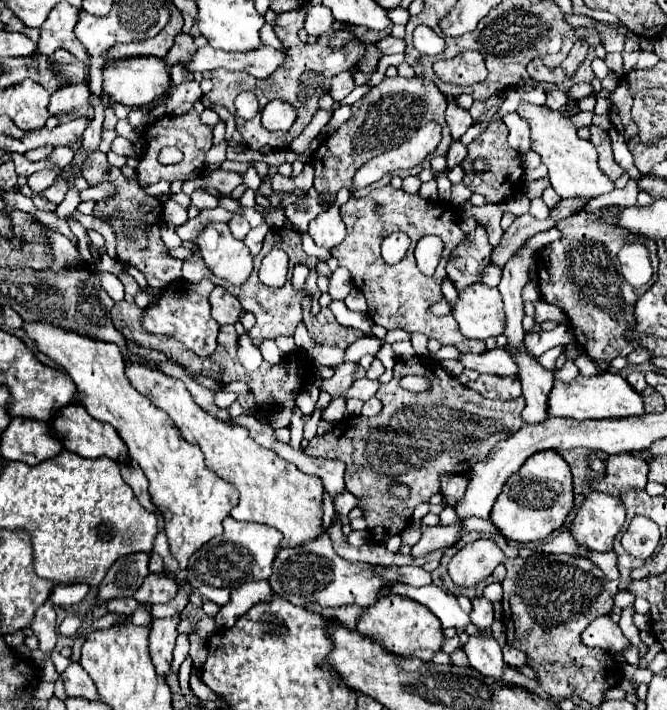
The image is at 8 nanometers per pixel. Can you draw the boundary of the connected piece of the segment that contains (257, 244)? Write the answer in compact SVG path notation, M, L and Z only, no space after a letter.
M261 225L261 227L257 227L257 229L251 229L246 235L243 241L250 242L249 248L251 255L257 255L257 253L261 251L261 247L263 247L263 237L265 237L267 231L269 231L269 225Z

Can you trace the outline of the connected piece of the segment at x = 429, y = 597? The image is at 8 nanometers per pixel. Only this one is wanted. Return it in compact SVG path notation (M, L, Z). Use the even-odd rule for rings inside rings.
M393 583L393 585L383 587L379 591L379 597L385 597L385 595L403 595L403 597L409 597L409 599L425 605L441 621L441 625L445 629L447 627L463 629L465 625L471 623L469 615L459 607L457 597L451 595L449 591L443 591L441 587L437 587L433 583L425 585L425 587L413 587L407 583Z

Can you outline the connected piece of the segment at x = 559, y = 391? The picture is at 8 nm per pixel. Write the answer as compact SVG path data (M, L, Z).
M601 373L595 377L577 377L569 385L555 381L549 393L549 417L571 417L577 421L585 419L621 419L621 417L639 417L645 413L643 395L637 393L627 379L619 373Z

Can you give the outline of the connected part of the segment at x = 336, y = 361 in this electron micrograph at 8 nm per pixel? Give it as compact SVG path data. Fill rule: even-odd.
M301 323L295 329L295 343L303 355L315 365L327 365L327 367L337 367L345 361L345 351L339 347L329 347L329 345L315 345L309 341L309 335L305 331L305 323Z

